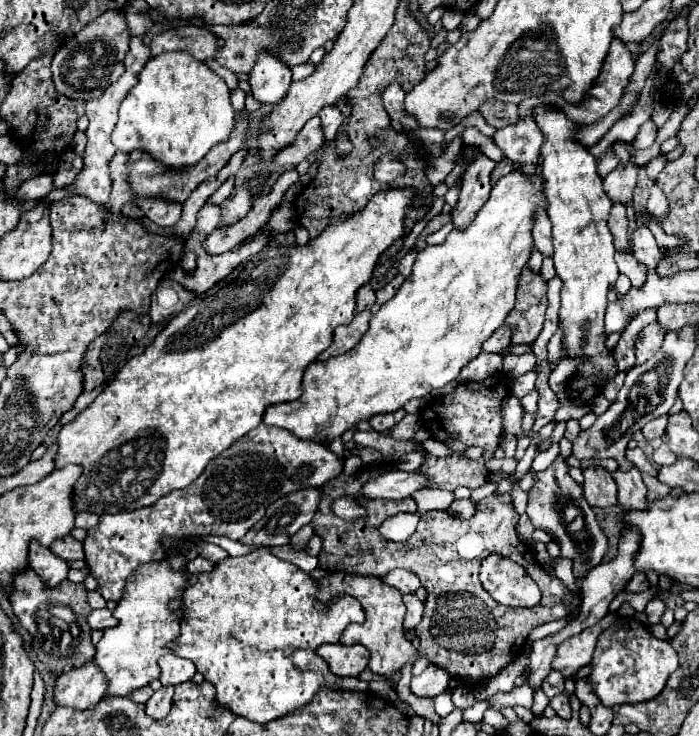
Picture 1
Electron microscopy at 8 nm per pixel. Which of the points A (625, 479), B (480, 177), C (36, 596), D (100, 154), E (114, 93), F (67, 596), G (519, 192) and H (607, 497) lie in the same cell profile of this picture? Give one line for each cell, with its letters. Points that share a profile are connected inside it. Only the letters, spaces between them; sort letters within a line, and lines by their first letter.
A
B
C F
D E
G
H

